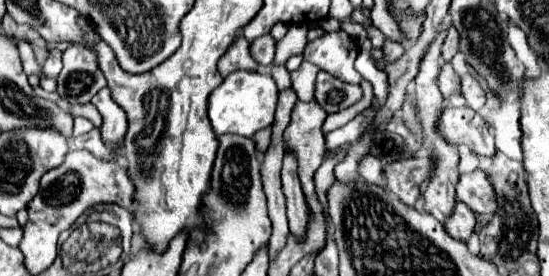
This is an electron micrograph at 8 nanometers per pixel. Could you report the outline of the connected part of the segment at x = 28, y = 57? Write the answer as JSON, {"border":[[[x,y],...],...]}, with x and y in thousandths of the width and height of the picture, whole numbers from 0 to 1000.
{"border":[[[35,149],[31,156],[31,178],[47,272],[64,268],[71,279],[71,264],[77,264],[77,243],[73,236],[62,243],[64,203],[55,163],[46,149]]]}

